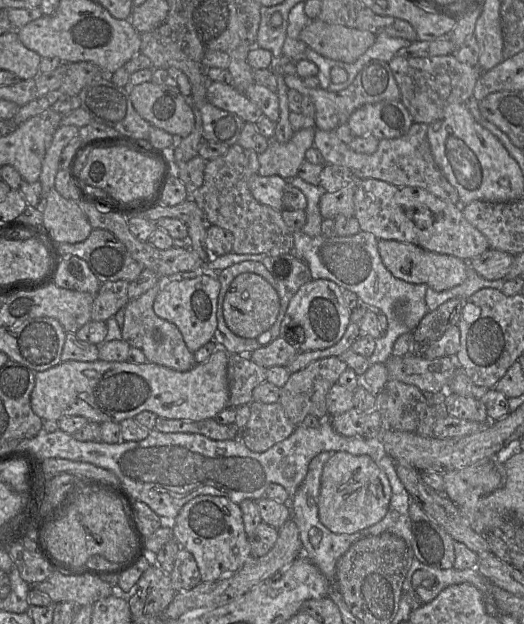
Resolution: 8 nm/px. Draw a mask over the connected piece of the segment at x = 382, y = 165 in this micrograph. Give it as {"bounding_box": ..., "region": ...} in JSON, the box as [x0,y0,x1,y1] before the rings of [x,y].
{"bounding_box":[313,122,460,204],"region":[[[414,122],[405,135],[379,140],[376,150],[372,153],[358,153],[341,141],[334,131],[316,128],[313,145],[320,151],[326,164],[344,166],[358,179],[372,178],[396,186],[420,187],[446,202],[457,204],[460,200],[457,190],[449,183],[435,162],[427,130],[428,124]]]}

